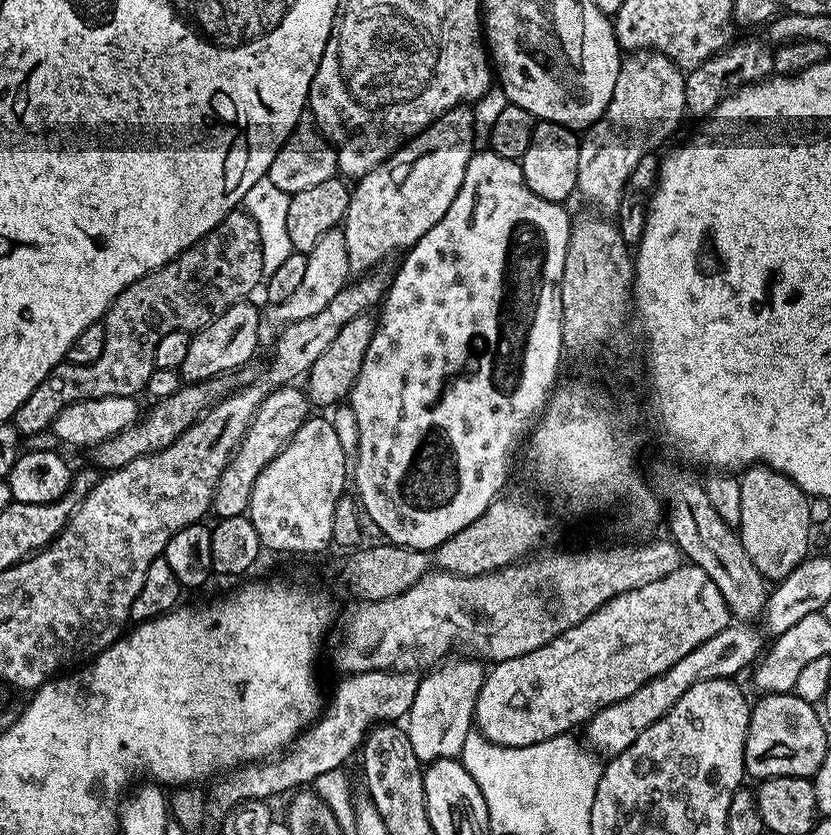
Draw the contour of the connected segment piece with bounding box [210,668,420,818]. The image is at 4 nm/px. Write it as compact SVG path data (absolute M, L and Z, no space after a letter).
M375 668L372 672L354 672L343 677L344 680L332 692L332 701L327 701L322 715L315 722L308 725L283 754L275 758L269 758L263 762L249 762L239 768L225 771L215 781L216 785L210 788L210 796L216 805L211 805L211 815L217 818L223 817L226 810L231 810L237 804L245 800L267 801L268 796L280 796L283 792L291 793L293 790L303 789L311 785L322 774L326 774L335 768L343 769L344 763L361 751L364 740L368 733L377 725L384 725L389 722L400 722L407 717L410 706L414 706L414 694L418 694L420 676L412 673L412 670L385 670Z

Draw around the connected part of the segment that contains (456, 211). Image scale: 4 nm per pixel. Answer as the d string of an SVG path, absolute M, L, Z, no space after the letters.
M491 150L473 151L462 186L454 202L450 202L450 210L446 210L444 217L413 248L403 253L404 261L400 268L398 264L395 269L388 294L382 301L374 338L370 338L370 346L366 346L366 358L362 358L362 370L350 397L358 420L354 492L363 515L372 519L373 526L384 535L381 537L385 541L429 552L431 548L442 546L446 538L454 538L458 530L466 530L466 526L470 526L470 522L474 522L474 518L483 514L505 491L504 483L512 472L512 459L518 456L518 449L525 443L530 429L557 387L560 356L565 355L562 342L562 266L566 266L566 246L572 229L572 220L566 209L564 204L538 198L538 194L524 184L524 172L517 161L502 158Z

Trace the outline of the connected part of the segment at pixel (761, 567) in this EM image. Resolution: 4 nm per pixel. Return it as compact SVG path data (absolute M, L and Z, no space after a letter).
M768 464L751 465L739 473L738 479L741 491L741 517L736 525L736 531L742 546L746 549L746 554L764 578L770 582L779 582L809 555L810 534L814 531L814 525L810 520L811 497L802 491L785 472L774 470Z

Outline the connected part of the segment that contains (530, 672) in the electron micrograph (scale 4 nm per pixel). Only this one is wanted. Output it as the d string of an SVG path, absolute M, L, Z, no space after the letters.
M681 563L678 570L666 574L664 578L658 578L658 582L646 582L646 586L626 590L622 594L610 598L610 602L606 602L601 608L594 610L594 614L590 614L590 618L586 618L582 622L578 622L578 626L558 634L558 638L546 642L546 646L538 646L538 650L530 650L530 654L522 654L518 658L503 660L501 664L492 664L487 669L484 685L478 694L475 727L488 740L495 744L502 744L507 748L530 746L555 736L571 733L576 730L572 728L578 727L579 729L584 726L592 716L598 714L604 707L620 702L624 698L629 698L646 681L670 670L676 662L681 661L686 654L690 654L690 650L694 650L694 646L702 646L702 642L706 642L706 638L714 638L714 634L718 634L718 630L725 628L729 622L730 613L726 606L726 598L722 596L722 590L718 590L718 586L714 586L714 582L710 582L710 574L706 574L706 570L702 570L697 564Z

